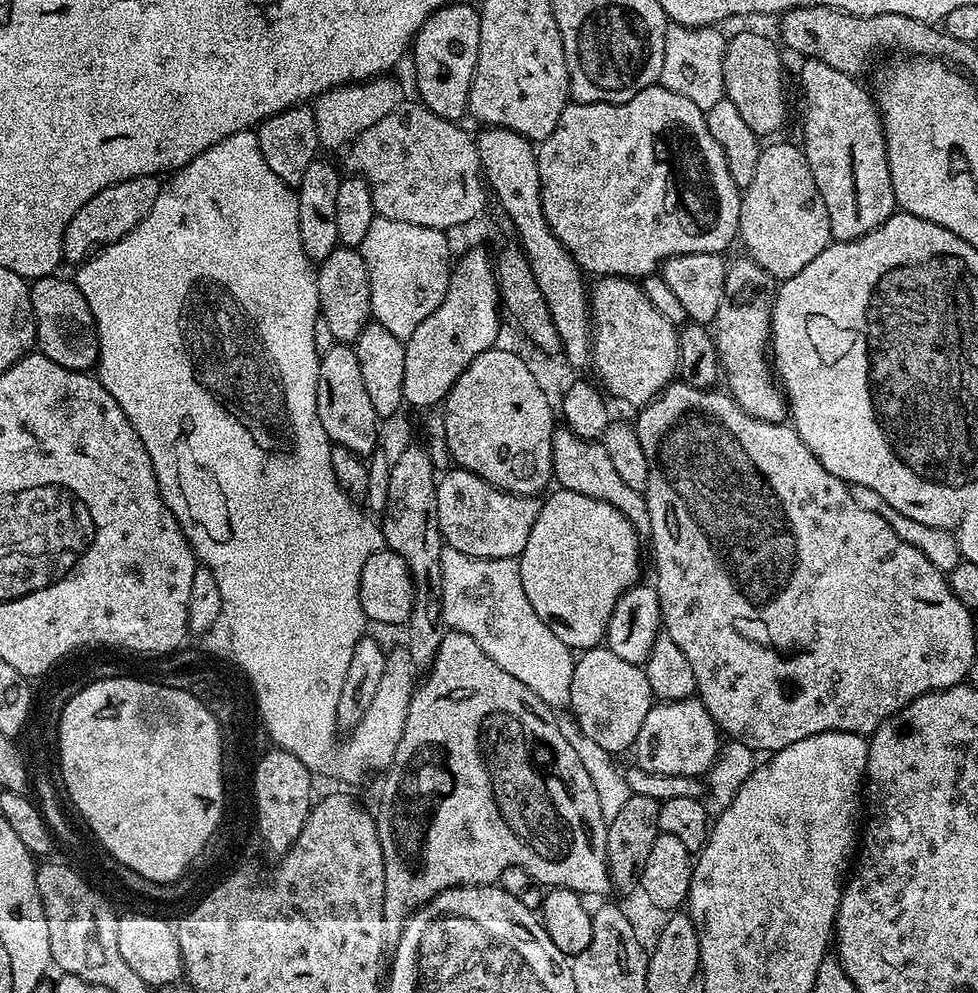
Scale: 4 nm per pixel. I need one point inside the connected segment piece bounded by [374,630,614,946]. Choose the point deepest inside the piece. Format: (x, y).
(481, 779)

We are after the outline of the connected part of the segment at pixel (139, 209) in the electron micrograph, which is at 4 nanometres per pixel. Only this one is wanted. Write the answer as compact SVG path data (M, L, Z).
M139 176L126 182L118 182L114 186L106 186L74 218L70 218L70 226L66 226L64 235L63 259L72 263L72 266L79 265L88 259L89 256L105 248L107 244L113 244L122 239L130 230L138 226L146 218L146 214L154 206L158 198L162 184L155 176Z

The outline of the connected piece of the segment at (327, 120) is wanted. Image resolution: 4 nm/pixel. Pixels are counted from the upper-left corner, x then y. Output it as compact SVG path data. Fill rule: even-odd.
M385 74L379 78L346 84L343 88L332 88L316 97L314 111L321 149L343 149L351 144L358 134L362 134L362 130L370 130L374 122L382 122L382 118L386 118L390 110L397 108L402 102L402 96L399 82L391 80L392 78Z

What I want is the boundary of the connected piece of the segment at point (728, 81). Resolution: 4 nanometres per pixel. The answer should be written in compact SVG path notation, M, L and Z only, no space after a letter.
M740 32L737 36L729 35L724 46L724 95L727 100L734 102L750 130L754 130L754 134L761 138L774 135L788 116L788 100L784 97L784 64L780 61L781 49L773 44L760 32Z

